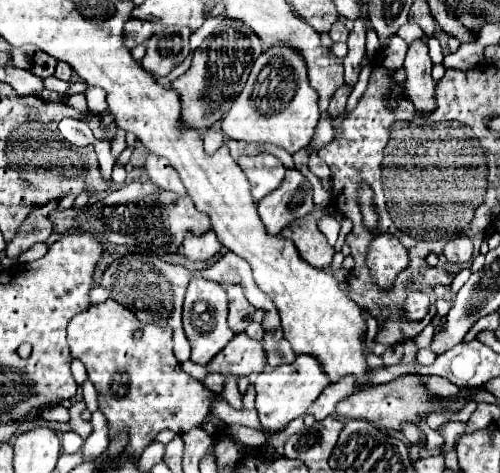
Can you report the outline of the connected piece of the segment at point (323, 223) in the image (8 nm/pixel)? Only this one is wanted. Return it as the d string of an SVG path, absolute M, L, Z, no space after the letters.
M325 214L325 216L319 218L317 224L319 224L319 230L327 236L329 244L335 246L335 240L337 240L337 236L339 236L339 222L337 222L335 218L329 218L329 216Z

